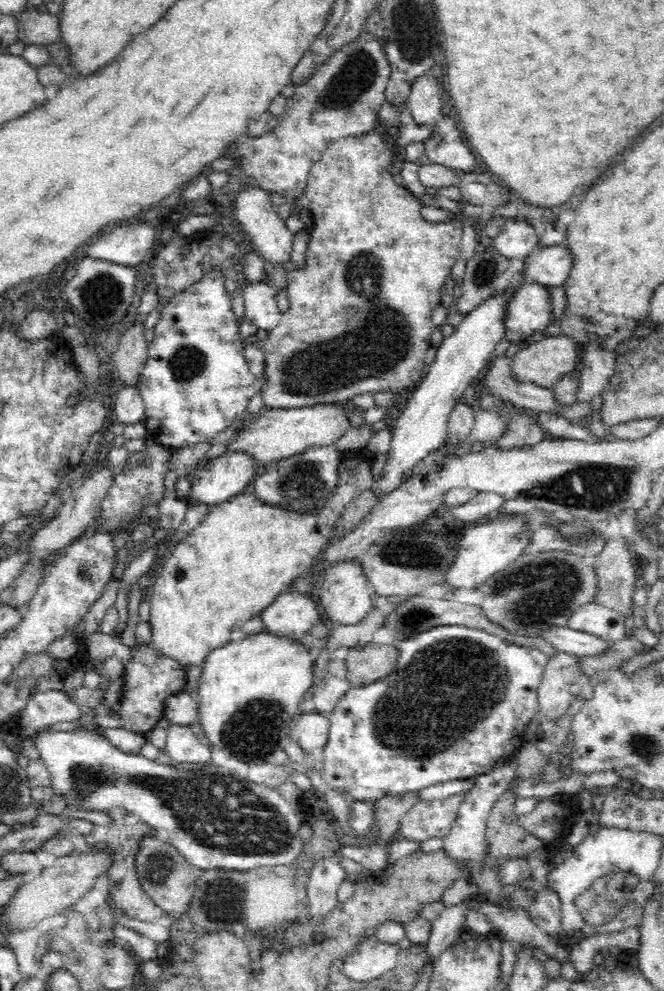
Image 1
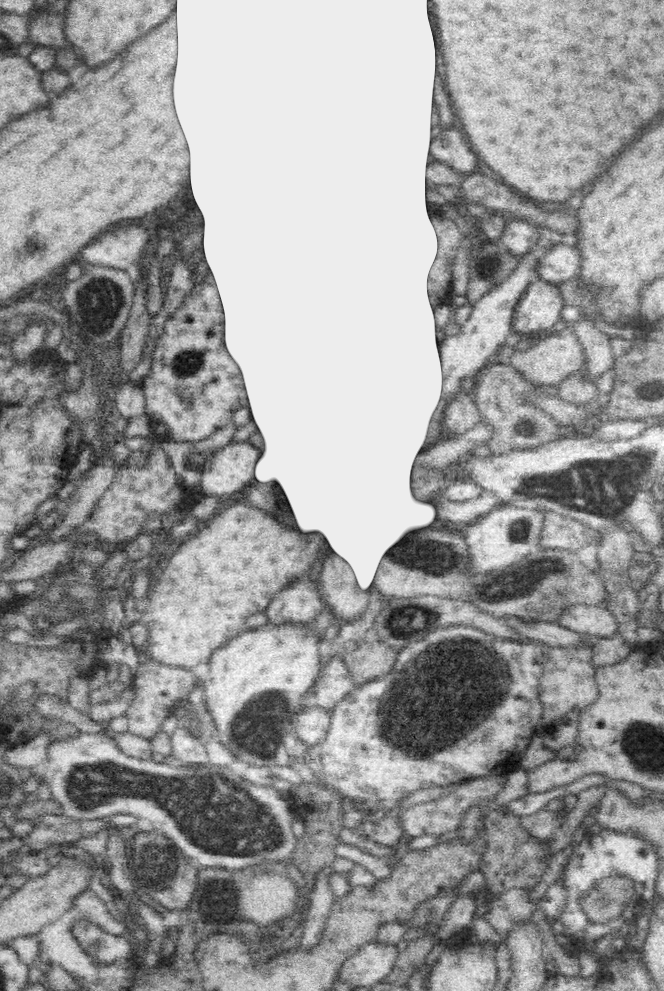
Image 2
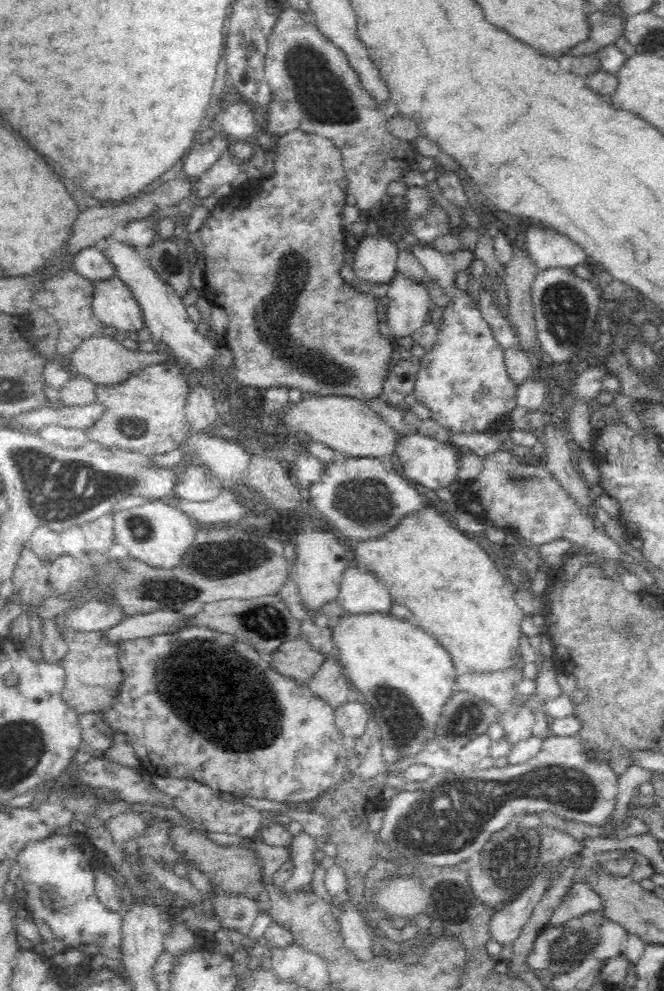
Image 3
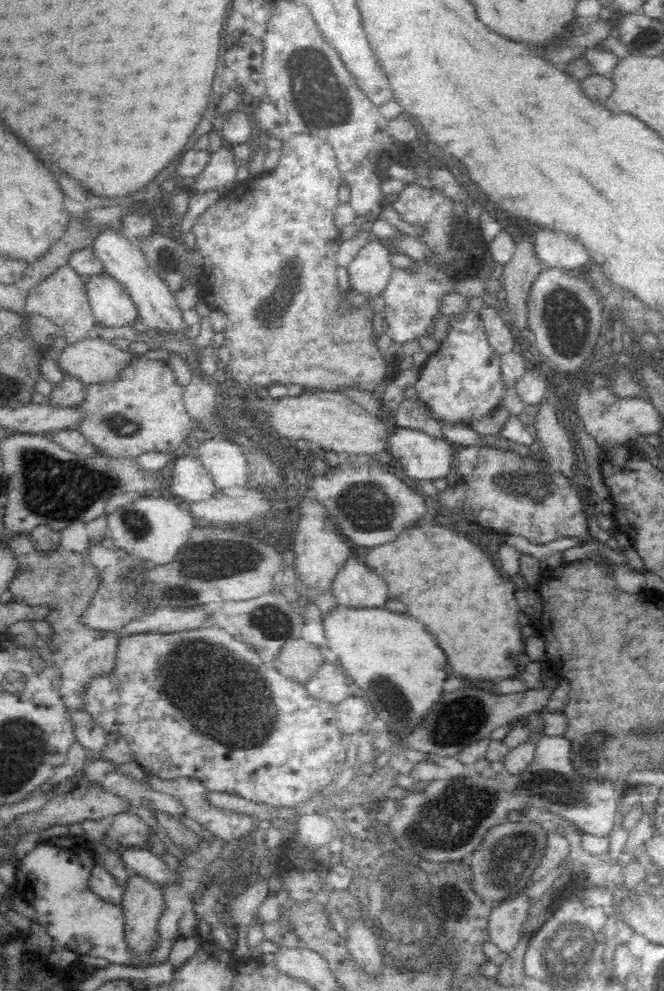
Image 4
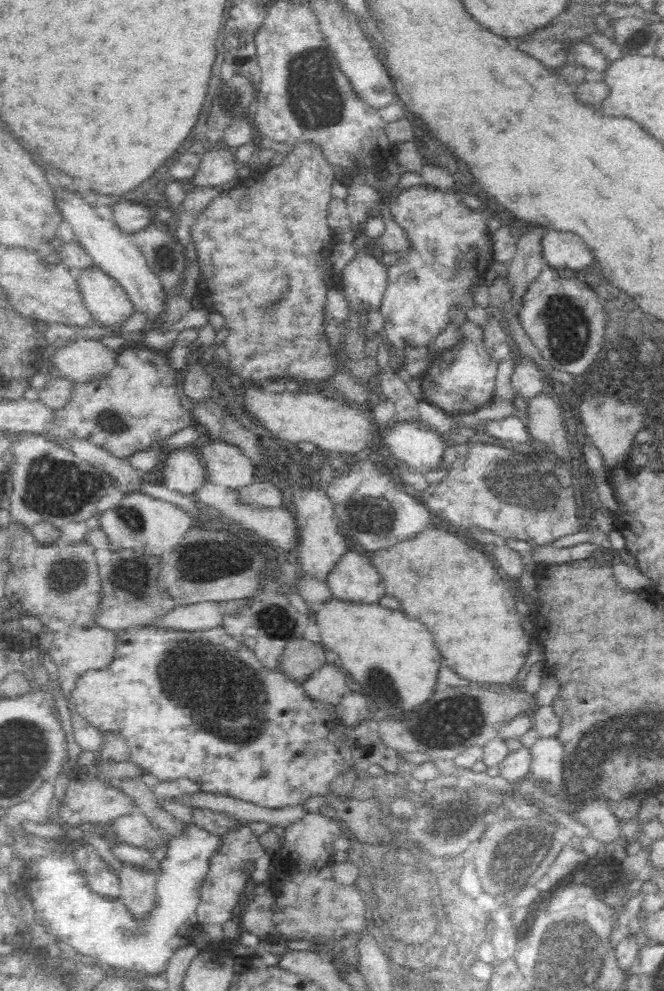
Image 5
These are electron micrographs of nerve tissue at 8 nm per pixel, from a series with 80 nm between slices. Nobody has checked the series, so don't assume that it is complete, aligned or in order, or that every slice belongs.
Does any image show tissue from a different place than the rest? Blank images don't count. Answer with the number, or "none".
none

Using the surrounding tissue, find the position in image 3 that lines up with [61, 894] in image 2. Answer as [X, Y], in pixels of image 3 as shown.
[604, 893]

